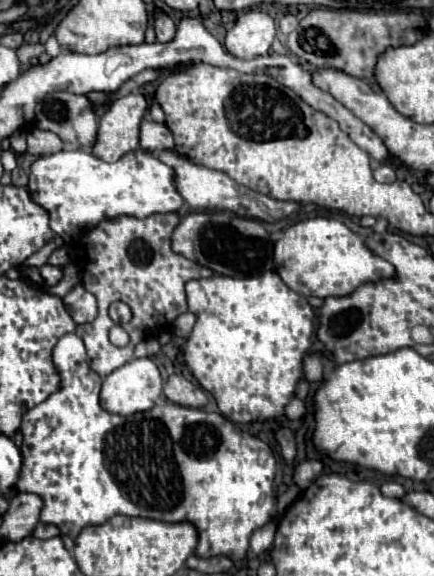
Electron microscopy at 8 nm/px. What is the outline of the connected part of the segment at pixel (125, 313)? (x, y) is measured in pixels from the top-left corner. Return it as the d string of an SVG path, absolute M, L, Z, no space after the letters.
M121 301L110 305L109 315L115 323L129 322L132 318L132 312L129 306Z

